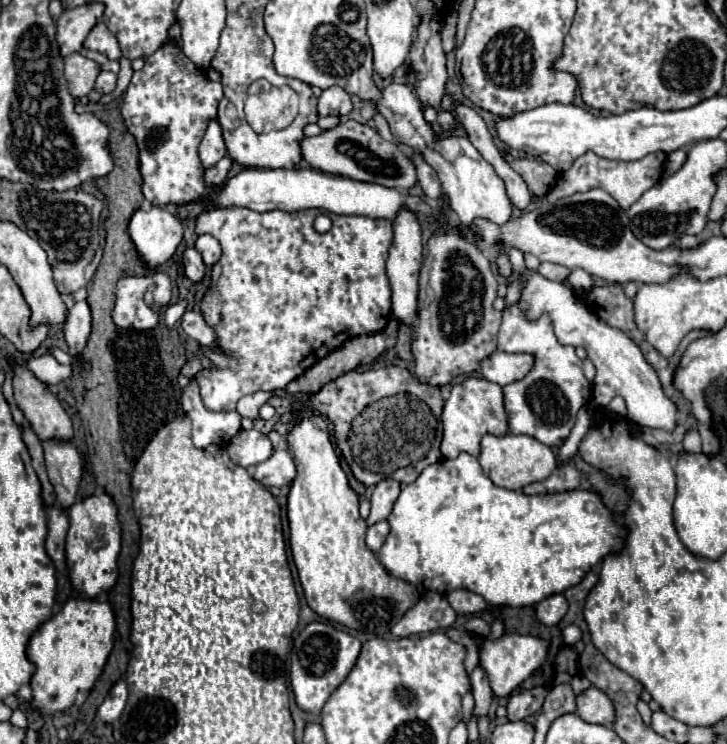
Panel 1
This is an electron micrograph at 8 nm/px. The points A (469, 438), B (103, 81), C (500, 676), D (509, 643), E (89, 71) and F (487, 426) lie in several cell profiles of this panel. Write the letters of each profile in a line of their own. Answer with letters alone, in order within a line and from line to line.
A F
B
C D
E

